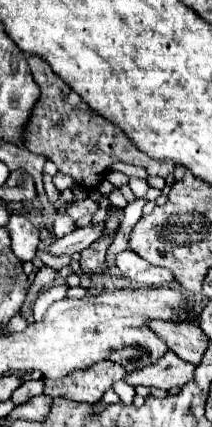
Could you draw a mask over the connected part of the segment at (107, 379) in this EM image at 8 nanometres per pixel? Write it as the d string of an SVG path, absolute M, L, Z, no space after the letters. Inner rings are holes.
M100 361L82 371L74 371L60 379L44 379L44 395L64 397L76 403L96 403L114 381L122 379L126 369L114 361Z

